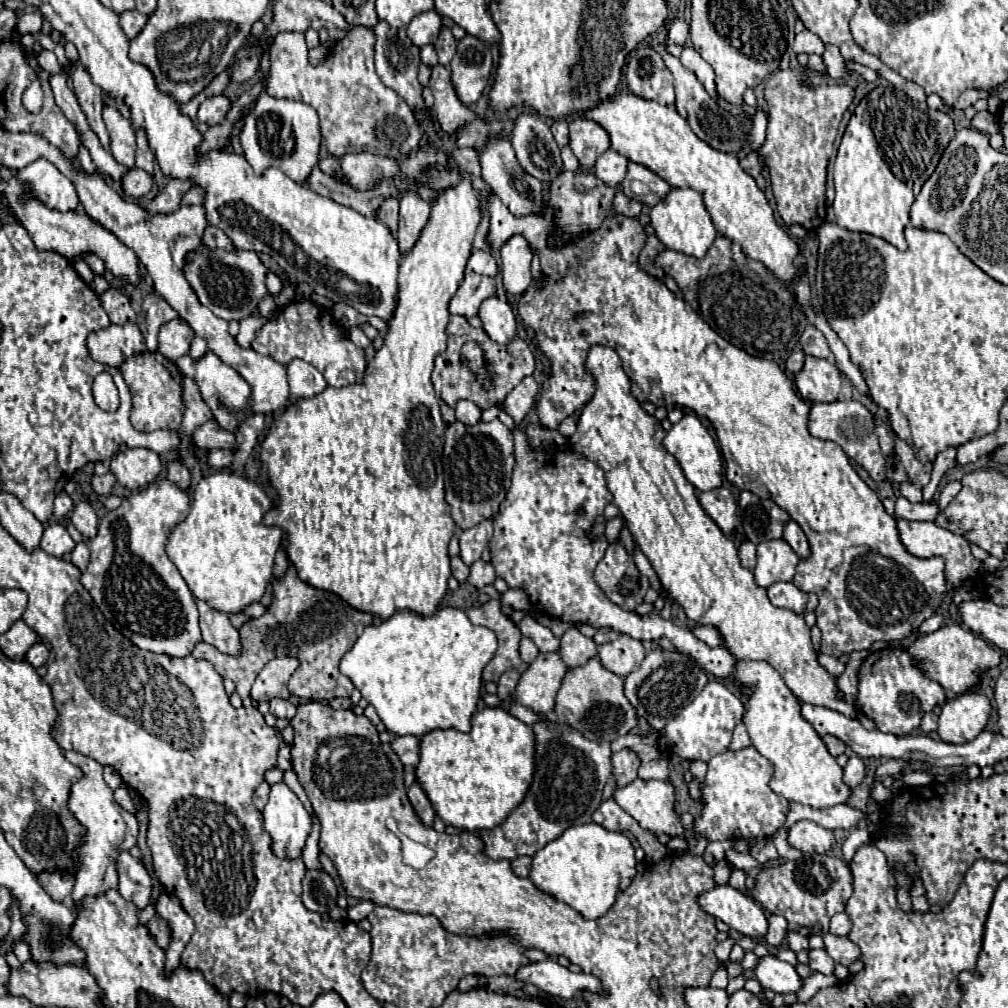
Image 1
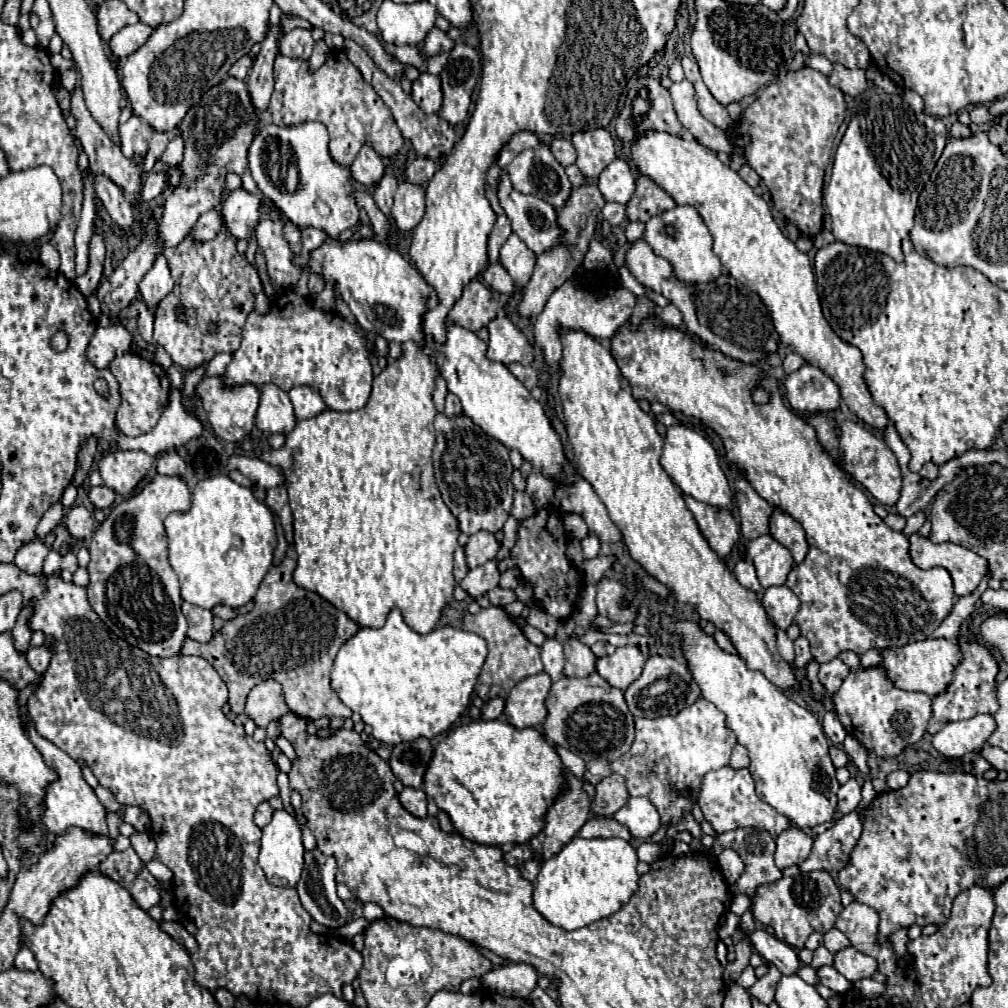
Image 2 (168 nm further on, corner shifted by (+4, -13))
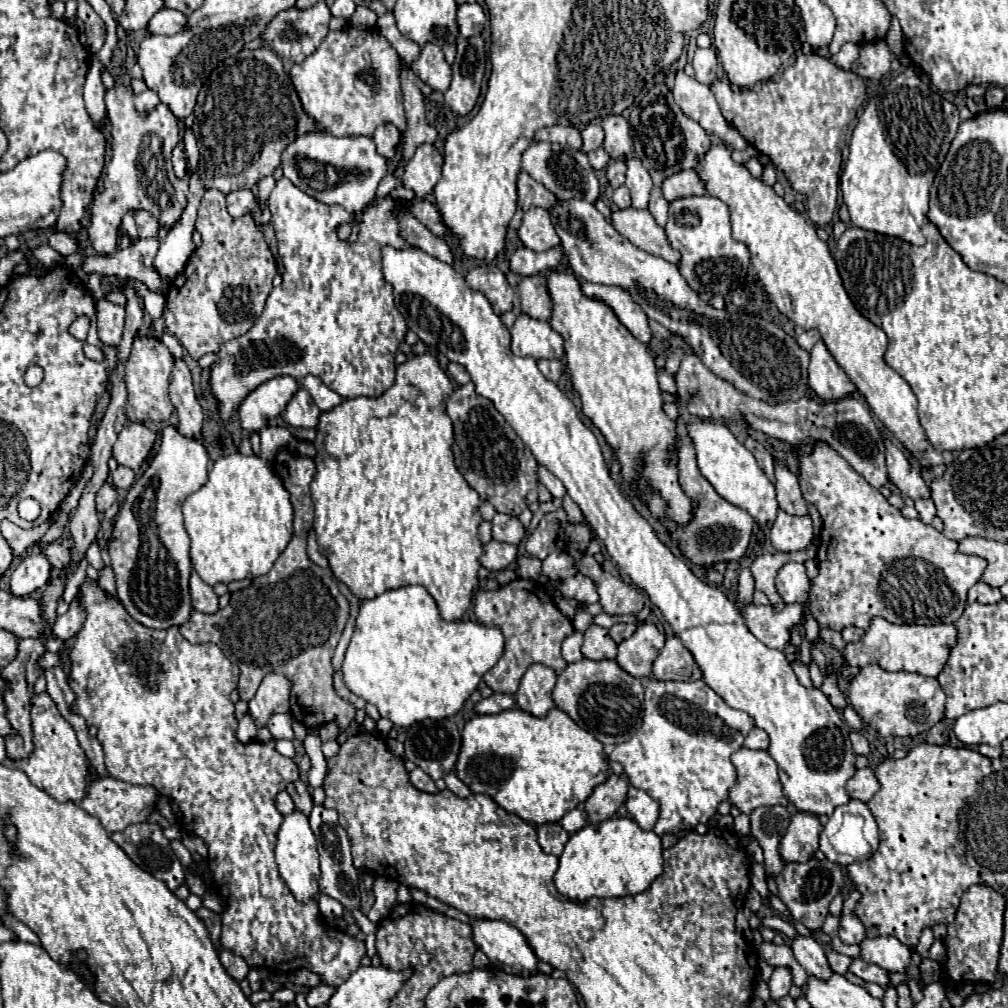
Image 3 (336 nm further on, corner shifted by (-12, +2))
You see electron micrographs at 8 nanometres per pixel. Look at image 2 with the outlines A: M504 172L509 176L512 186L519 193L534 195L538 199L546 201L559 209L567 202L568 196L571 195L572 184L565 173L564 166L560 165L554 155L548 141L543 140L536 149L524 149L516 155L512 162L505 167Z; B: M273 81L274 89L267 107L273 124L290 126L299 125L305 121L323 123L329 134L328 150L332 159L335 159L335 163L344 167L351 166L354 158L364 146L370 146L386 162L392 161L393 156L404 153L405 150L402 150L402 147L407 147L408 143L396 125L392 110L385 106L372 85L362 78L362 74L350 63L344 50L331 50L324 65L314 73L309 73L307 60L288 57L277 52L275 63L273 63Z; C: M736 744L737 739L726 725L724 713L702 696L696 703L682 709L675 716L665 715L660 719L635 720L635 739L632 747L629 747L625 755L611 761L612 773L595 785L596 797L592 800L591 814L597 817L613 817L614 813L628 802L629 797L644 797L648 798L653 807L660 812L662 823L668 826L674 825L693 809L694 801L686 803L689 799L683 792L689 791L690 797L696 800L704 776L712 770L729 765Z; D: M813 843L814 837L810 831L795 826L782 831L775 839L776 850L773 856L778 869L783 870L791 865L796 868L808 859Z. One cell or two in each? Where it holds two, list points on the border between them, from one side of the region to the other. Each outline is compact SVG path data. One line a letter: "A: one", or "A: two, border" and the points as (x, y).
A: one
B: one
C: two, border (612, 772), (619, 773), (624, 778), (625, 787), (630, 796)
D: one

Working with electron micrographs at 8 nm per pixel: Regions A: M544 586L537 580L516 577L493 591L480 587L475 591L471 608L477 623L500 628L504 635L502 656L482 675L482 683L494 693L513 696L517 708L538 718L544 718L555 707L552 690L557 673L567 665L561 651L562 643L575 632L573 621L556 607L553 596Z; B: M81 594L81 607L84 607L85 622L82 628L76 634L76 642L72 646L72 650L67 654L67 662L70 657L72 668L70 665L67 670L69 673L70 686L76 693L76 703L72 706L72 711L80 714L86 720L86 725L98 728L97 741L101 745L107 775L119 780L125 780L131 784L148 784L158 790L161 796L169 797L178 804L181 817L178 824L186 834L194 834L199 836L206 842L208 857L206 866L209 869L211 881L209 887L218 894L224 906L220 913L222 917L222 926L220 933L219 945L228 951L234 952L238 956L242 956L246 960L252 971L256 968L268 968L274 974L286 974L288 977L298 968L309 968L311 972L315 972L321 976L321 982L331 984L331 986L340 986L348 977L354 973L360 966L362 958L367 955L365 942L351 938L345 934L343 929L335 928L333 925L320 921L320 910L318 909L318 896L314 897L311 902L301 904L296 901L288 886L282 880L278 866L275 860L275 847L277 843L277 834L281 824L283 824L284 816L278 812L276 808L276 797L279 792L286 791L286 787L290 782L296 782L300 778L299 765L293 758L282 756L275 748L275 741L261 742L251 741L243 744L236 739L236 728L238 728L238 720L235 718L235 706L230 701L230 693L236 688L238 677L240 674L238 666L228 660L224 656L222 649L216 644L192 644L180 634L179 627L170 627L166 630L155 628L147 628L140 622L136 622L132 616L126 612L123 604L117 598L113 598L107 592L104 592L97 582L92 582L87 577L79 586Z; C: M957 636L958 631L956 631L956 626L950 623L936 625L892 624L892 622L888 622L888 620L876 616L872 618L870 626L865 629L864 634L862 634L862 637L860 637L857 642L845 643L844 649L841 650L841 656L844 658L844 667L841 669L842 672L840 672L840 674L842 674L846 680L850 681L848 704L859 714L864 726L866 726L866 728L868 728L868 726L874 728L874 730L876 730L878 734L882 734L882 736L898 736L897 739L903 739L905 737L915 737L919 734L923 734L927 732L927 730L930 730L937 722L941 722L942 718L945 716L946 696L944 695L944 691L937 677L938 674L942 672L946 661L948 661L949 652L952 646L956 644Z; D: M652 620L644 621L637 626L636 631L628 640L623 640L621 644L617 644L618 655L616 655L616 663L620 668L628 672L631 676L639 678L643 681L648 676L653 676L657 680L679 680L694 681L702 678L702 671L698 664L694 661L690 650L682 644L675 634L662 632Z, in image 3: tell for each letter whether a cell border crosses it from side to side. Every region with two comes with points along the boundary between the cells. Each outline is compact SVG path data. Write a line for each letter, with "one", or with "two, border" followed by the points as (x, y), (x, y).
A: two, border (556, 673), (543, 663), (532, 663), (519, 679), (517, 689), (513, 695)
B: one
C: two, border (936, 677), (903, 670), (887, 671), (877, 663), (869, 663), (850, 681)
D: two, border (667, 634), (663, 645), (653, 660), (651, 674)

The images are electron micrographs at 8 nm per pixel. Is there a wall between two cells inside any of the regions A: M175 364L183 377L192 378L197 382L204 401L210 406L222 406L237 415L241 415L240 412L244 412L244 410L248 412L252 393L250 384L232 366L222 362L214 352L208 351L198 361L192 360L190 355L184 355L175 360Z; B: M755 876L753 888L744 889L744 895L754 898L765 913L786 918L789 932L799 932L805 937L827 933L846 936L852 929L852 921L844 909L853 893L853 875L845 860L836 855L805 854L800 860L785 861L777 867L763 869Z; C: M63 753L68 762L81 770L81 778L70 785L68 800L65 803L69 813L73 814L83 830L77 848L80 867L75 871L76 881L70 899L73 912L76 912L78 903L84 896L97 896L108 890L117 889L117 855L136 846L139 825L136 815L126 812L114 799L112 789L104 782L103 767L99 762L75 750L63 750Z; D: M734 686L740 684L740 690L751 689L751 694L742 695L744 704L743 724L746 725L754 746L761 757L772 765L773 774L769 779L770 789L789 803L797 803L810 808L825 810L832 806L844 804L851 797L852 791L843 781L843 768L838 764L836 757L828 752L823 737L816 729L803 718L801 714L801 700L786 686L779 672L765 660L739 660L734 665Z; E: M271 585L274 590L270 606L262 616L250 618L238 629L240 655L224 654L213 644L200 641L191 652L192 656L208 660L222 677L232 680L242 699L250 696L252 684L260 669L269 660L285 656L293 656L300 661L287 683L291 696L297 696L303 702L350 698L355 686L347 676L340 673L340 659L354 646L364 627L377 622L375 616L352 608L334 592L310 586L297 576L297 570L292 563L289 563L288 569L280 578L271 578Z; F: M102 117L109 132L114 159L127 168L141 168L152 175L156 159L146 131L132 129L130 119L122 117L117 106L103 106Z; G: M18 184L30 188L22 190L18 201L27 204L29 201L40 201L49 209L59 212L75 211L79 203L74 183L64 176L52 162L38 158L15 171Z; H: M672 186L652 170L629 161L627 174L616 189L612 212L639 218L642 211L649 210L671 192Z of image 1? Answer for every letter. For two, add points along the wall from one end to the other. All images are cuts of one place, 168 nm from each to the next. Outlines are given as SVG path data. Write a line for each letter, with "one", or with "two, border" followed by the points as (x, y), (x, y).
A: one
B: two, border (843, 913), (837, 912), (829, 920), (829, 932)
C: one
D: one
E: one
F: two, border (135, 129), (135, 148), (135, 166)
G: one
H: two, border (619, 188), (633, 199), (646, 209)

